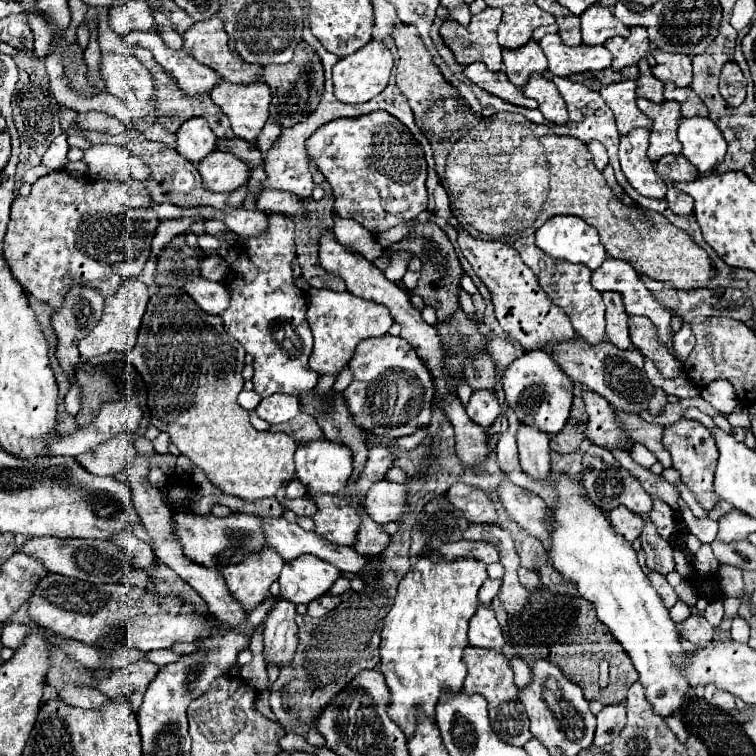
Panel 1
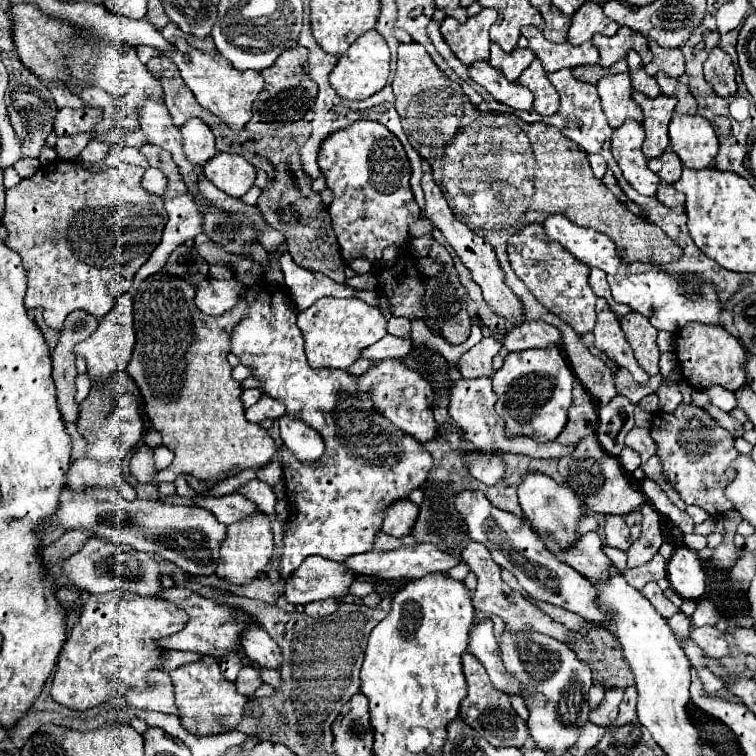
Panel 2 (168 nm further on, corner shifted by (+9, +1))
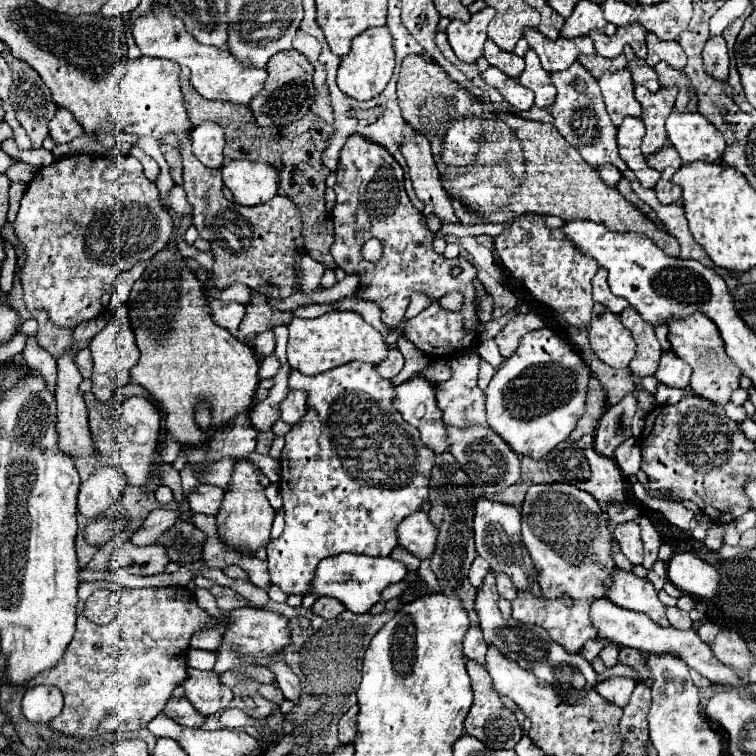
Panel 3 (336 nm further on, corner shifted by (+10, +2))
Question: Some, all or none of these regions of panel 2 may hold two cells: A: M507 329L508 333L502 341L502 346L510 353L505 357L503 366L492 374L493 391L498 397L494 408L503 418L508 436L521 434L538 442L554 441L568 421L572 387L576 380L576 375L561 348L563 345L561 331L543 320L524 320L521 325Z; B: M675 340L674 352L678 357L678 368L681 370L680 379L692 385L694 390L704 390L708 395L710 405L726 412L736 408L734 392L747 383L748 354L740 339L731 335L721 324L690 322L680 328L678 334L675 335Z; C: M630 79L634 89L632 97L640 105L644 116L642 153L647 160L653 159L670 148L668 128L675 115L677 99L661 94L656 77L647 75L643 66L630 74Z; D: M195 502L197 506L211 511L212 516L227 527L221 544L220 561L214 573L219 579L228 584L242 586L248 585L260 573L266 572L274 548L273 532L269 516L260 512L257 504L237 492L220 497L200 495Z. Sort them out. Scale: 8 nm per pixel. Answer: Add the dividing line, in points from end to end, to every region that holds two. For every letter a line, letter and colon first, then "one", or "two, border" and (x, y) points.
A: two, border (560, 347), (548, 345), (544, 348), (534, 347), (510, 352)
B: two, border (704, 390), (713, 384), (717, 384), (733, 392)
C: two, border (634, 92), (643, 92), (649, 97), (661, 94)
D: two, border (259, 513), (242, 520), (226, 526)

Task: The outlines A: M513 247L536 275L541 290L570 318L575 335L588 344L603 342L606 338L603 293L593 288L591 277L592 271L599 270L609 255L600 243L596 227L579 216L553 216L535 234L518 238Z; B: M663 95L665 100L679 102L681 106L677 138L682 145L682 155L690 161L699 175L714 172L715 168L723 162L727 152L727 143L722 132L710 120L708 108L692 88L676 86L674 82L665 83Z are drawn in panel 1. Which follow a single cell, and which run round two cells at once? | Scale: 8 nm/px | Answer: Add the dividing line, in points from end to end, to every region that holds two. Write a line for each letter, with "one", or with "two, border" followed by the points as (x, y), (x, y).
A: two, border (535, 234), (535, 244), (545, 253), (559, 259), (580, 262), (591, 271)
B: two, border (681, 117), (692, 117), (694, 115), (708, 117)

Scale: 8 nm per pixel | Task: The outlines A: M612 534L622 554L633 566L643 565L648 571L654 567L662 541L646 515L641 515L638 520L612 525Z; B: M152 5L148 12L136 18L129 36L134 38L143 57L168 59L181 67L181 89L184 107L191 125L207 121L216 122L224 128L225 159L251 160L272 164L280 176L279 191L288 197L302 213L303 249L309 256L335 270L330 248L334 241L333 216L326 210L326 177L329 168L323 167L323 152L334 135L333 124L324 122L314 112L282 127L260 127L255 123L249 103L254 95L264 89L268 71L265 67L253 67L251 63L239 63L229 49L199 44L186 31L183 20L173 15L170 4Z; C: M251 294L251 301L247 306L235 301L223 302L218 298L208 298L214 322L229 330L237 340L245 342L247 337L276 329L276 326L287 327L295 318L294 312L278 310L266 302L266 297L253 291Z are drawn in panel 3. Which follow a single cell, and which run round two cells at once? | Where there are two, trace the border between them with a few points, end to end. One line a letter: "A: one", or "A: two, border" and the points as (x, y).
A: two, border (638, 520), (643, 550), (643, 564)
B: two, border (181, 67), (185, 66), (190, 71), (191, 85), (207, 99), (226, 100), (248, 105)
C: two, border (245, 306), (245, 316), (239, 324), (237, 336)

